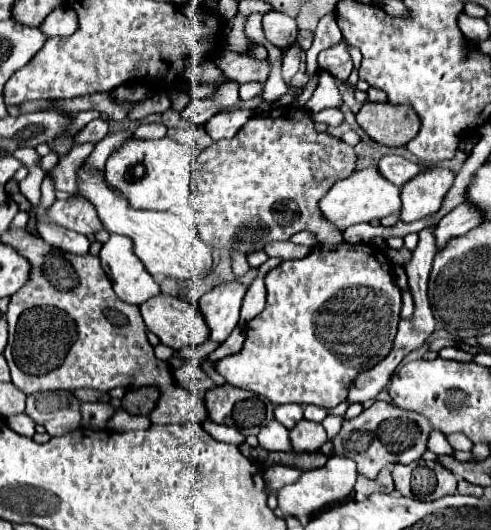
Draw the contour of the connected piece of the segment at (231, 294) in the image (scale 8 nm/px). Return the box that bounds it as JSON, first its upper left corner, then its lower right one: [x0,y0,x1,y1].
[199,281,247,343]

